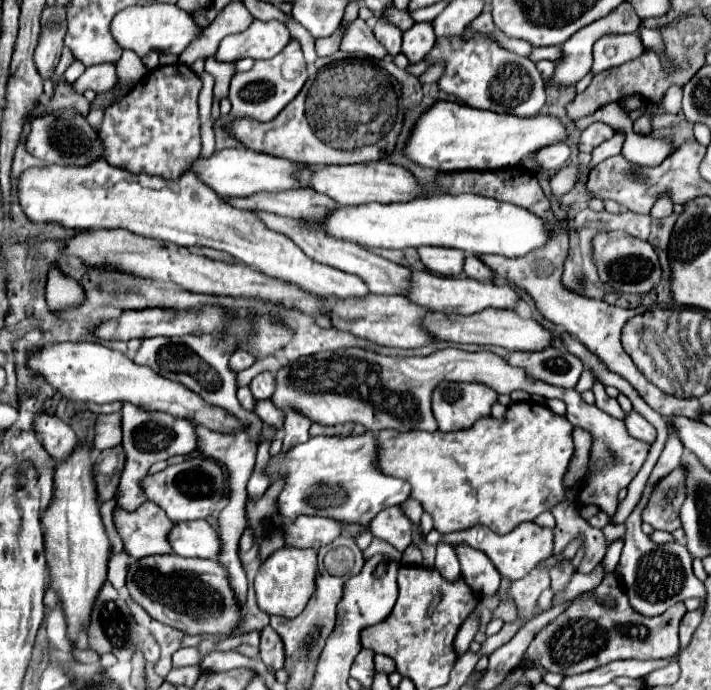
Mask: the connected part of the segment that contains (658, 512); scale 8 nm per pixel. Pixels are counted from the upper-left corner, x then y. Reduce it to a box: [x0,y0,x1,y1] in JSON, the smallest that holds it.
[641,466,687,532]

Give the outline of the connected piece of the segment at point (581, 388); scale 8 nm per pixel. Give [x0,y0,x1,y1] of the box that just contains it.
[575,370,595,394]

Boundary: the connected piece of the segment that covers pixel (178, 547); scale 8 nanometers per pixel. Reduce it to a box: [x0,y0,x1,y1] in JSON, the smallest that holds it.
[169,520,221,560]

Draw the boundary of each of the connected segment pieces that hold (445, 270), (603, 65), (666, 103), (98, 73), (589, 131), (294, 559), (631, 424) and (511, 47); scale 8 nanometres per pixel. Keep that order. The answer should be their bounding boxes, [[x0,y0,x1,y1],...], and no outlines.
[[417,248,465,276],[591,34,643,74],[651,88,681,114],[73,64,117,92],[579,122,615,152],[255,548,317,618],[623,410,657,444],[495,32,533,56]]

